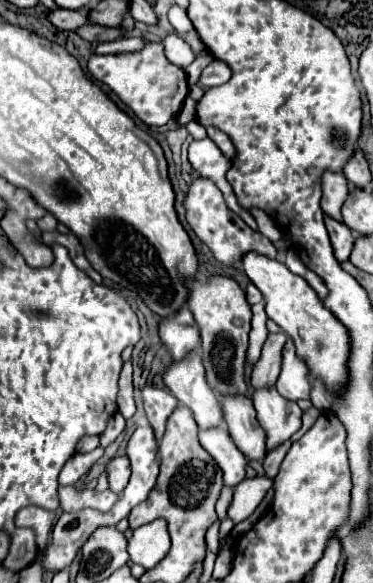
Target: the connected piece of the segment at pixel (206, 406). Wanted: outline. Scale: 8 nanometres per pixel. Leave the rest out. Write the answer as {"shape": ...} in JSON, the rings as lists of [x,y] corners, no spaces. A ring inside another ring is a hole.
{"shape":[[[200,351],[190,353],[184,361],[174,361],[166,371],[164,381],[172,395],[194,413],[200,429],[218,427],[224,423],[220,401],[206,383]]]}

